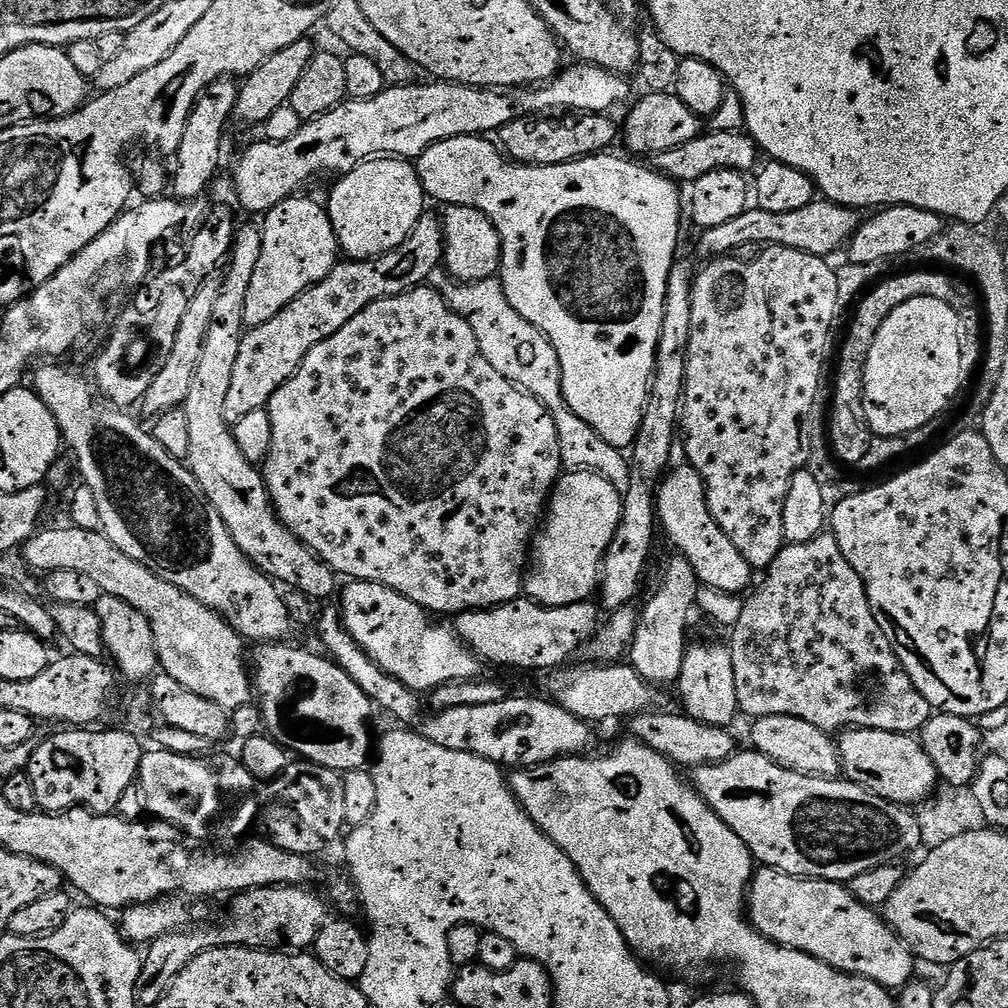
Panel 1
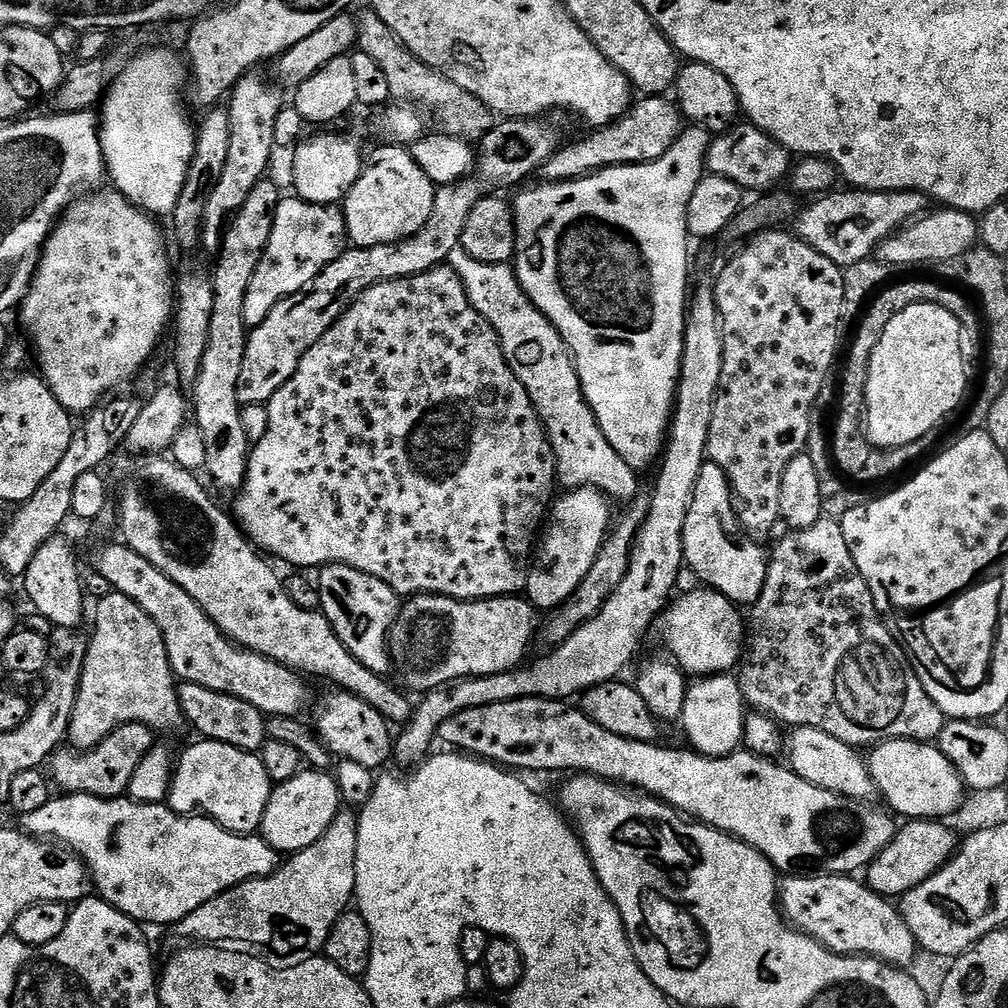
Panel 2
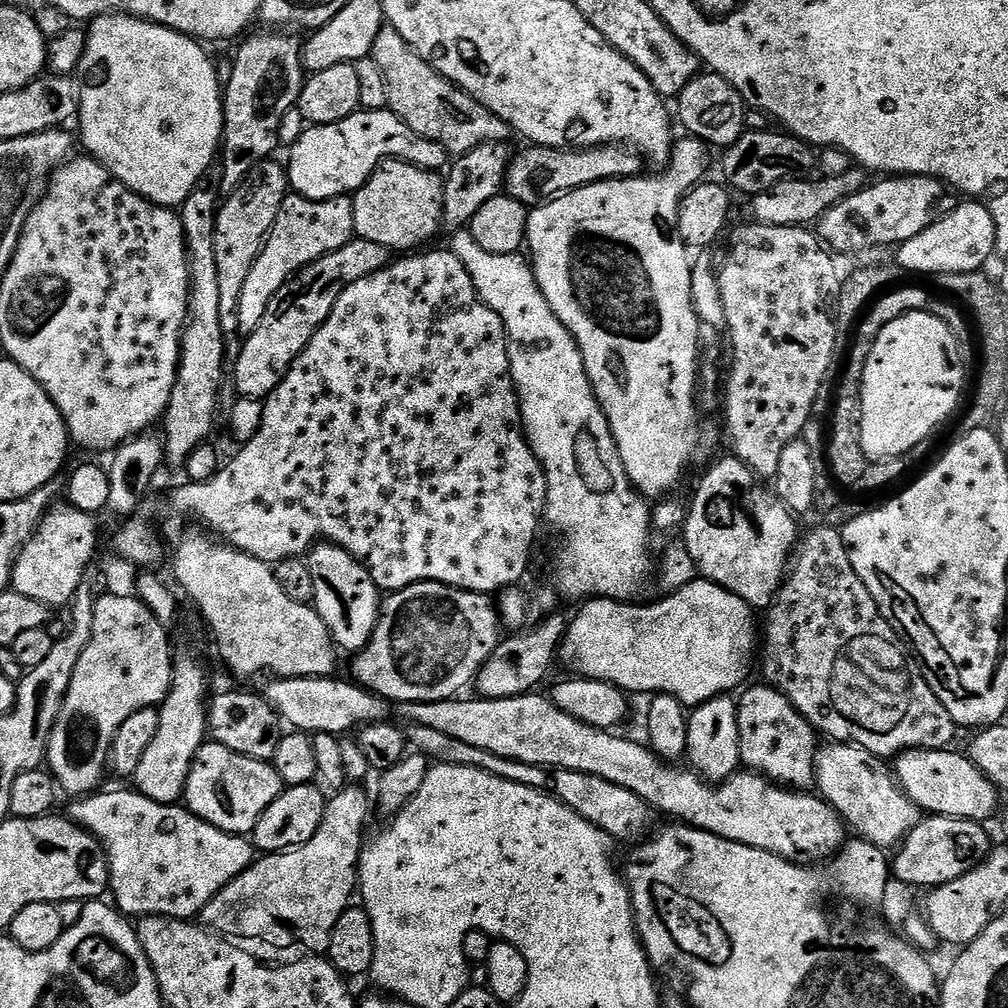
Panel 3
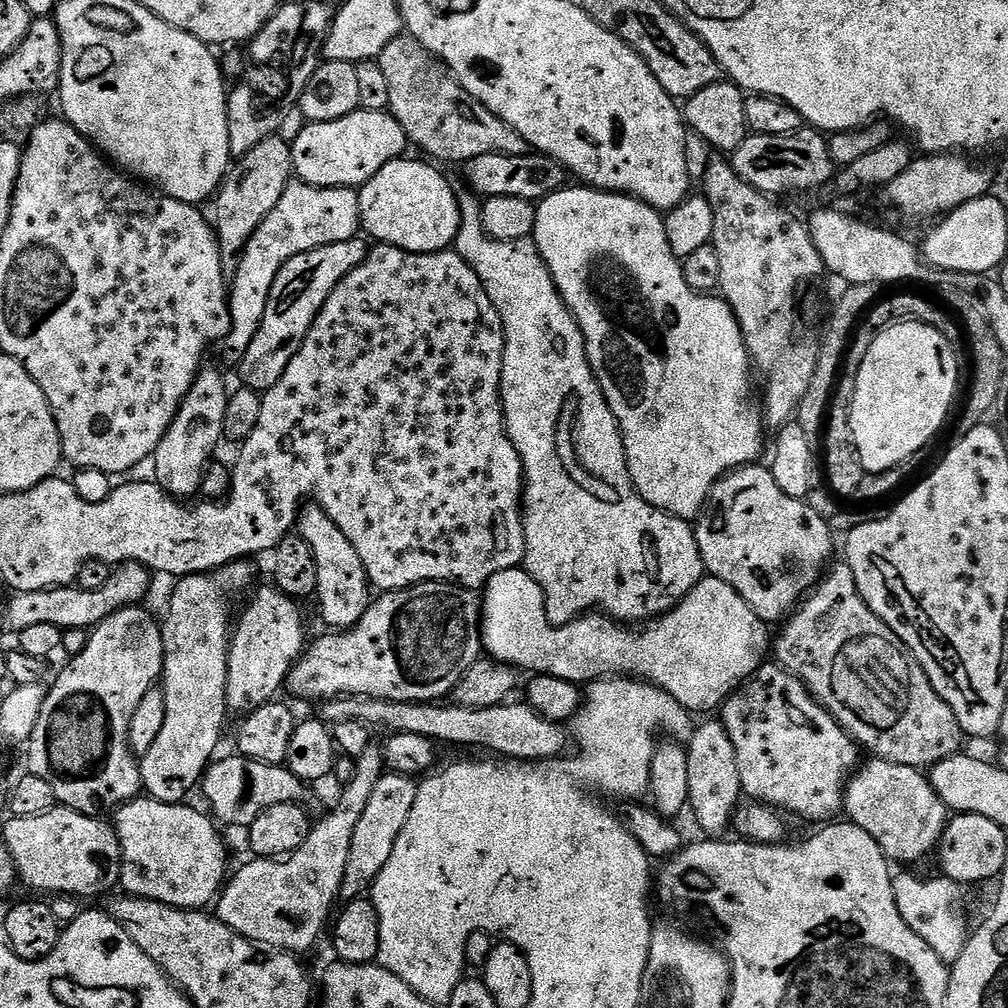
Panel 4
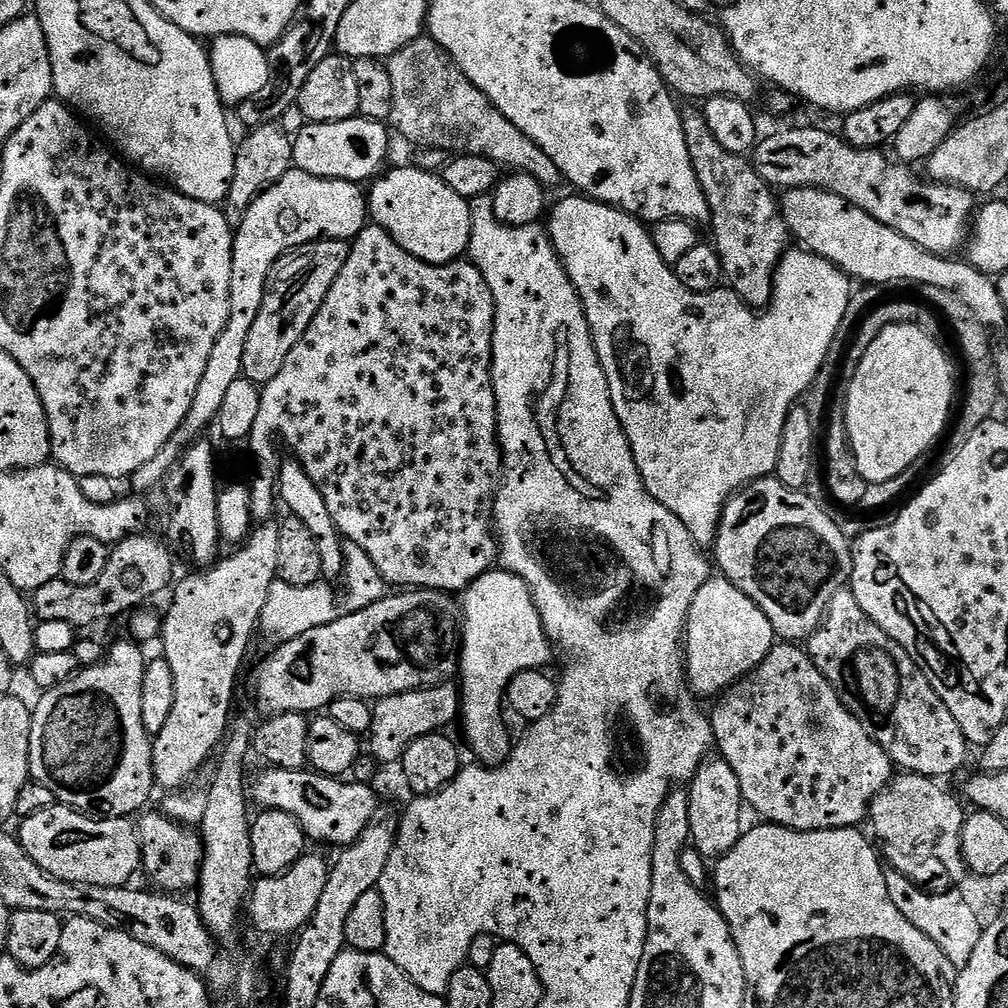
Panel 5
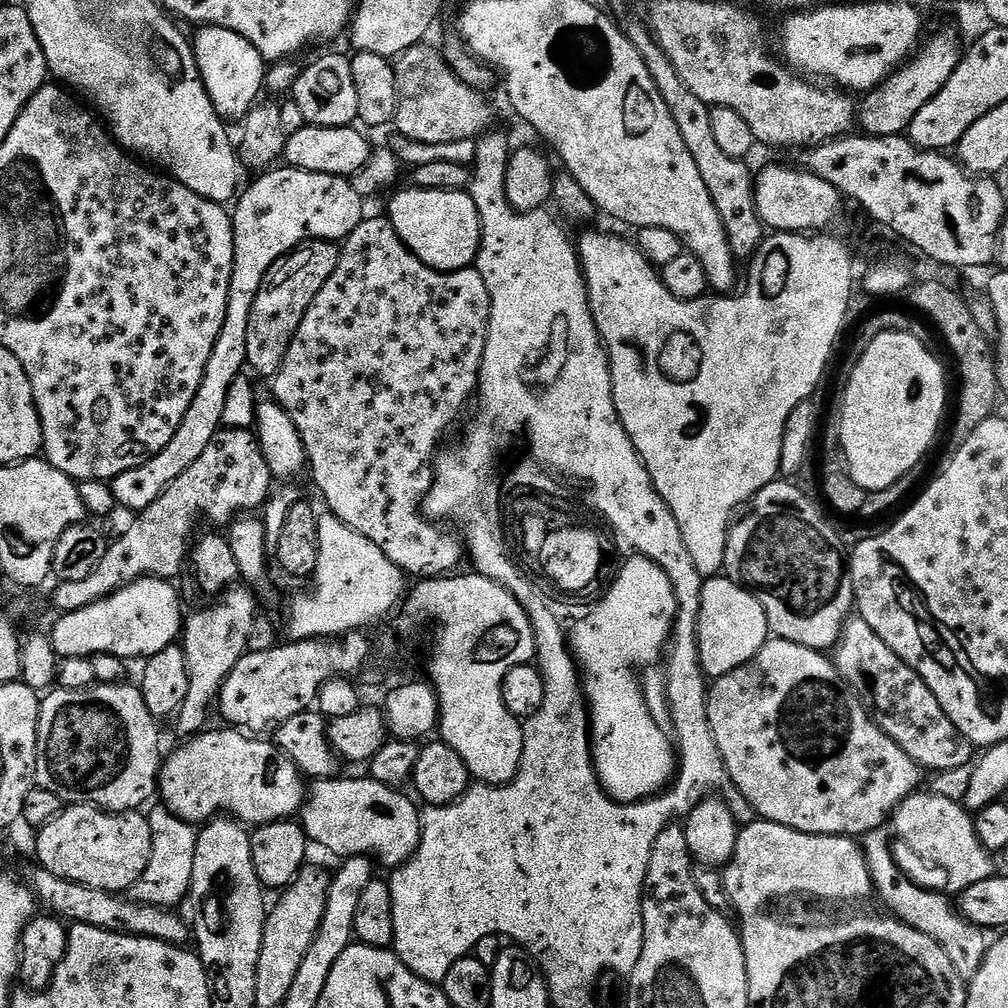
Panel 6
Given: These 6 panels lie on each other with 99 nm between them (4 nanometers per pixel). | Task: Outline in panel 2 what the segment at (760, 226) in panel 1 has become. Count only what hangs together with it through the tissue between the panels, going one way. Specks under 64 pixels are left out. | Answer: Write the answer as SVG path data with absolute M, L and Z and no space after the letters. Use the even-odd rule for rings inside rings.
M833 190L813 199L809 208L801 207L794 220L794 232L841 270L869 259L883 240L919 220L930 208L929 197L920 192L840 191Z

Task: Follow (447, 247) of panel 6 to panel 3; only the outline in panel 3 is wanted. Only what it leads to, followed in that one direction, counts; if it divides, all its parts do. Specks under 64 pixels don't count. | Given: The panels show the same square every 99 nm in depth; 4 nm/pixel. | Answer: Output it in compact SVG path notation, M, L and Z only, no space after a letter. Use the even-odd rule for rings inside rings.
M385 160L376 173L354 194L355 235L361 240L378 242L390 250L416 250L436 231L444 218L444 182L435 172L427 172L405 160Z

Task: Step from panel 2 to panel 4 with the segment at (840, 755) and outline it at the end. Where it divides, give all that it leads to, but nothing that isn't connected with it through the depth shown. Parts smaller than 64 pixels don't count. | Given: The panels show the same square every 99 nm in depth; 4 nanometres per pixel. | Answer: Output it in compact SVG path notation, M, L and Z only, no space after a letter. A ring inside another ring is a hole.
M875 758L865 759L852 773L844 790L843 811L846 816L848 812L847 819L851 823L862 826L862 830L866 830L866 834L870 834L874 842L878 842L889 861L896 863L897 860L898 863L904 864L900 866L912 866L908 864L930 855L931 852L933 855L950 819L950 809L944 805L942 798L938 798L929 777L921 769L898 766Z

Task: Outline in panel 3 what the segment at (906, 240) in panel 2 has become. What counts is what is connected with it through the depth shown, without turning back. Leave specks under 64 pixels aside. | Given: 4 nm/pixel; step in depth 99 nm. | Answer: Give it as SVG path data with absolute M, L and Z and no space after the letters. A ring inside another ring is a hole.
M984 202L957 203L947 214L935 220L922 234L910 238L895 249L895 263L905 273L925 272L928 276L940 276L954 272L979 272L991 257L995 248L995 228L989 205Z

